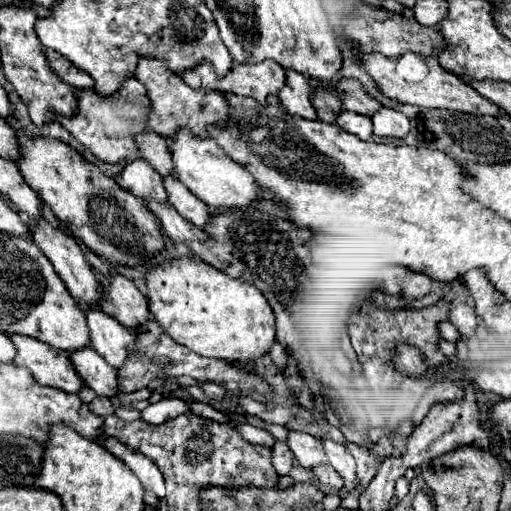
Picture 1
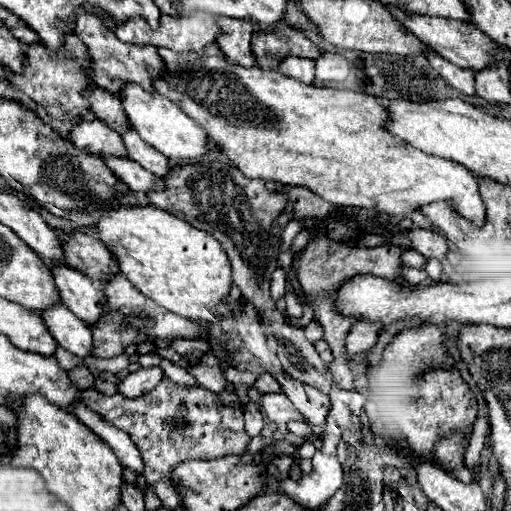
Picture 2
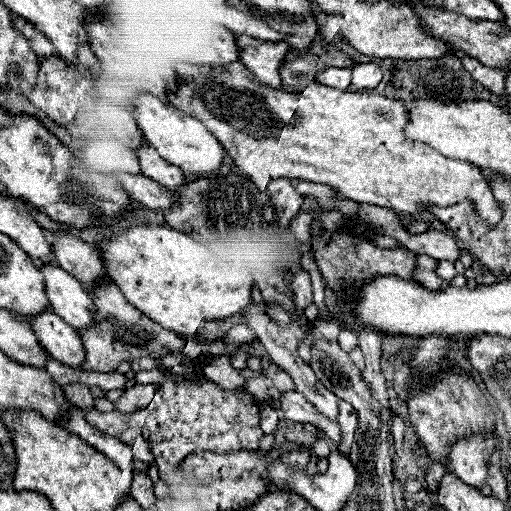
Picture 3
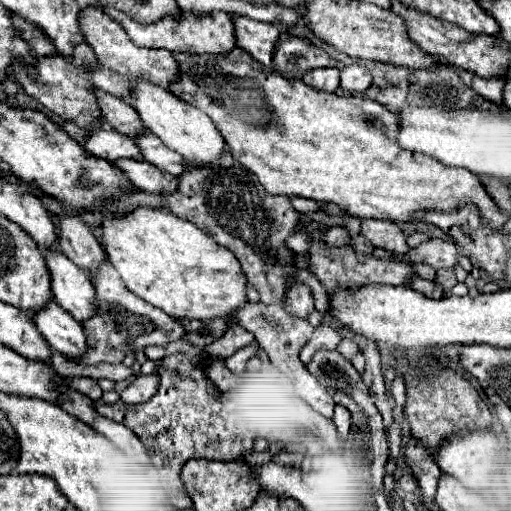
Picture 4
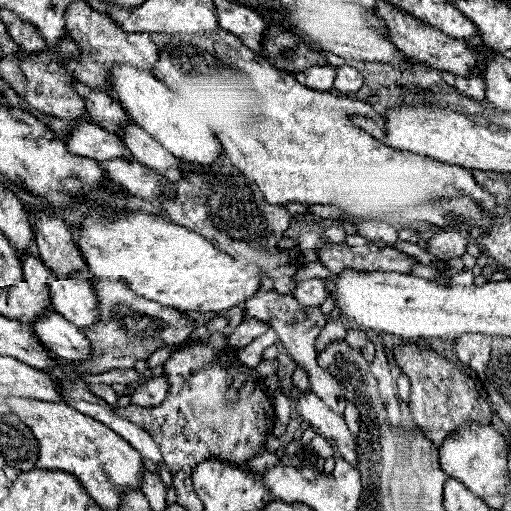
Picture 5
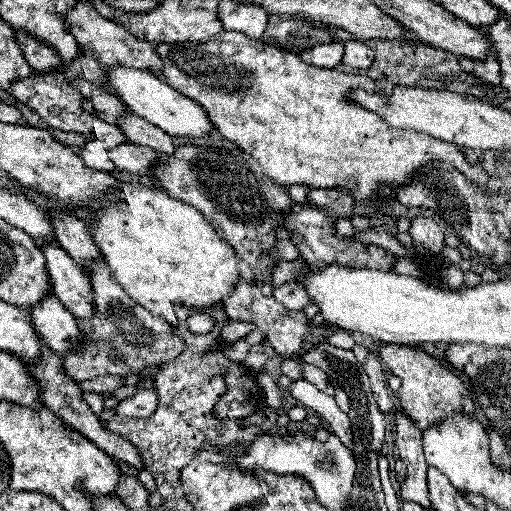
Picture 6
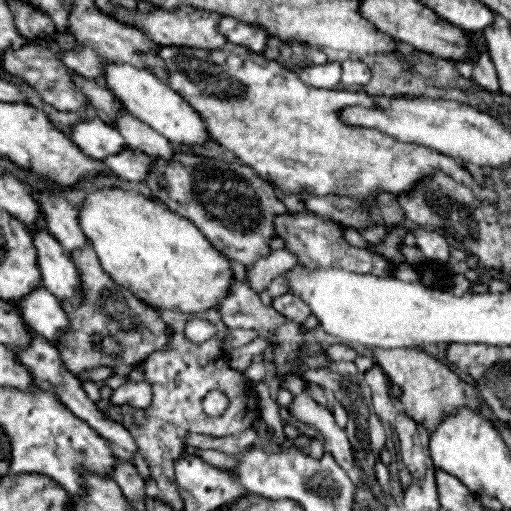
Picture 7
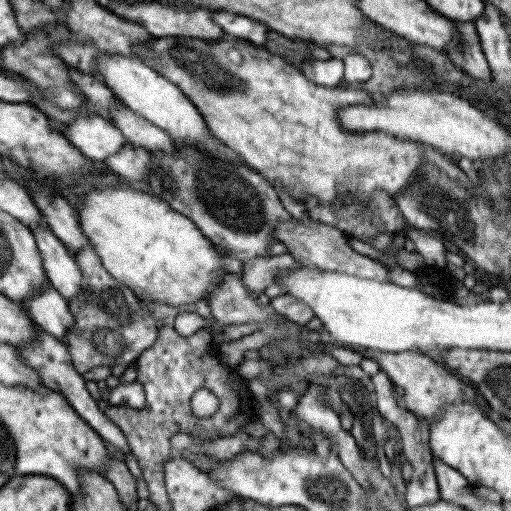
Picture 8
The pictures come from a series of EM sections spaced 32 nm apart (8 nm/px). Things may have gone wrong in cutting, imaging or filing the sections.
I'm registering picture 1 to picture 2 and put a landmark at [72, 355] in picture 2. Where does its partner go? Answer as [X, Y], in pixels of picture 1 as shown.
[93, 390]

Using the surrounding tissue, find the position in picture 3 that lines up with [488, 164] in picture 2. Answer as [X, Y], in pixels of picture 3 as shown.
[508, 167]

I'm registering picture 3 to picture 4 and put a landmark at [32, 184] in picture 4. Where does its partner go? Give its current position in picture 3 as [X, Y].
[22, 196]

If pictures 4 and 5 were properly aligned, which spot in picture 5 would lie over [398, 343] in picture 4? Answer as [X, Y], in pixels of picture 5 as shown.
[403, 332]

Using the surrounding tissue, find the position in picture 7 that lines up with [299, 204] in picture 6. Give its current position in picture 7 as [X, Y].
[300, 213]

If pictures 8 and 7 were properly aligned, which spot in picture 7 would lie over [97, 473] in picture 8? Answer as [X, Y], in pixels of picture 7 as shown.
[97, 471]

